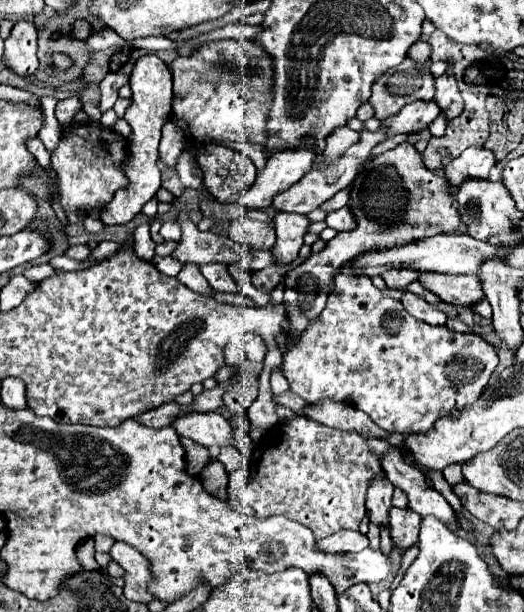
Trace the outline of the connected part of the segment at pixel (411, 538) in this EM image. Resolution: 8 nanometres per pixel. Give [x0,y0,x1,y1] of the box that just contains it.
[390,509,420,547]

